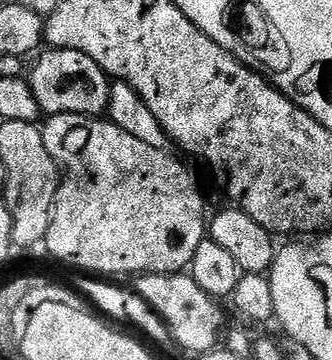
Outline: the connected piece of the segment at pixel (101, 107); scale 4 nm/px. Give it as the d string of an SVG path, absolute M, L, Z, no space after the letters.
M49 47L47 51L41 51L35 57L36 65L33 68L31 65L30 68L32 76L27 77L29 86L34 90L34 98L38 98L41 113L48 116L57 116L65 112L66 114L103 117L108 111L112 93L108 73L101 70L98 62L94 62L94 58L78 50Z

